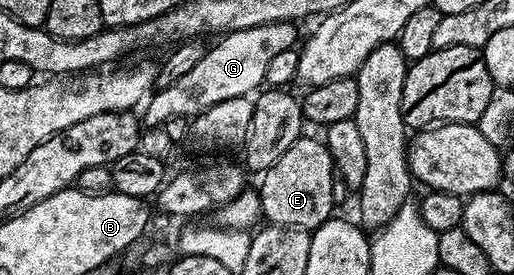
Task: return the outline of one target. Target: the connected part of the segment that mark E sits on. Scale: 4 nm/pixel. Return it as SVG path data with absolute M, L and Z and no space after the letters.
M308 134L301 135L294 146L290 146L290 150L286 150L286 154L262 174L261 180L264 181L258 185L258 191L263 219L268 224L309 230L326 223L334 211L332 168L332 155L323 139L311 140Z

